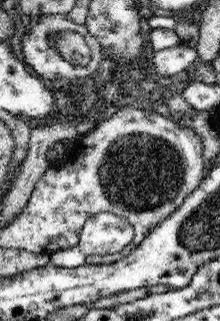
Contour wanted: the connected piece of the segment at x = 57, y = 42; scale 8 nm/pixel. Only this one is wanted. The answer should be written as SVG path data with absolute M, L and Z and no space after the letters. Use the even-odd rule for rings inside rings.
M66 31L50 35L50 47L64 58L66 62L74 66L86 66L91 60L91 50L86 44L86 38L77 32Z

